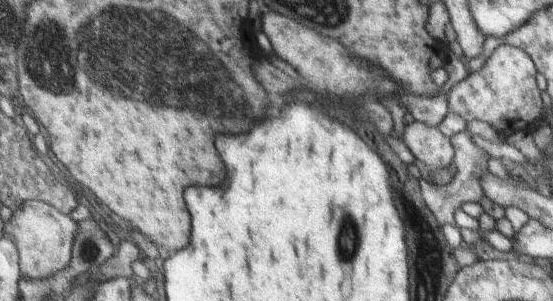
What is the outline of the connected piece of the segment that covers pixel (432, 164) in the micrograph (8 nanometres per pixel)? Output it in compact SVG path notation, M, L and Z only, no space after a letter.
M418 121L403 127L401 137L410 153L428 169L446 169L452 163L452 147L438 127L424 125Z

